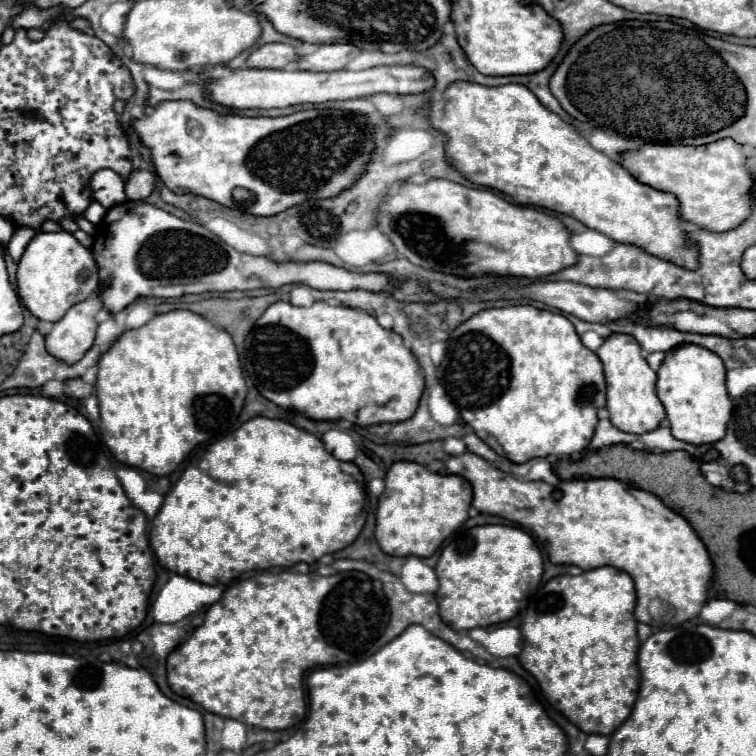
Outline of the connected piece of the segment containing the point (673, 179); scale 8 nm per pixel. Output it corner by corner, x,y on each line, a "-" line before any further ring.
717,140
707,146
645,144
639,150
619,154
621,166
641,184
669,192
679,200
679,218
707,232
727,232
749,216
751,176
745,170
741,146
733,140

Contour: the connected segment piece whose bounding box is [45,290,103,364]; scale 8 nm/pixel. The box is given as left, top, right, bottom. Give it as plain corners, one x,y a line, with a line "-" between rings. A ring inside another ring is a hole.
99,290
89,298
89,300
83,300
75,306
71,306
67,310
67,314
53,324
51,332
45,336
45,348
47,352
51,352
51,356
55,356
57,360
63,360
65,364
75,364
79,362
85,352
93,346
95,342
95,332
97,332
97,314
103,310
103,304
101,304
101,298
99,298

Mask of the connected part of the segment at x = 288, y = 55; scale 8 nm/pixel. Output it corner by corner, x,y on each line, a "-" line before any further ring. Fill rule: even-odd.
263,44
255,48
249,58
249,68
285,68
297,60
297,52
291,44

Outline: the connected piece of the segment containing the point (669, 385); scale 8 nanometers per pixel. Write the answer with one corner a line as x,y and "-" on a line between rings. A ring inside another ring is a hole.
681,344
665,354
657,372
657,396
665,406
671,434
689,444
711,444
725,436
731,418
731,398
725,388
725,366
719,356
697,344

